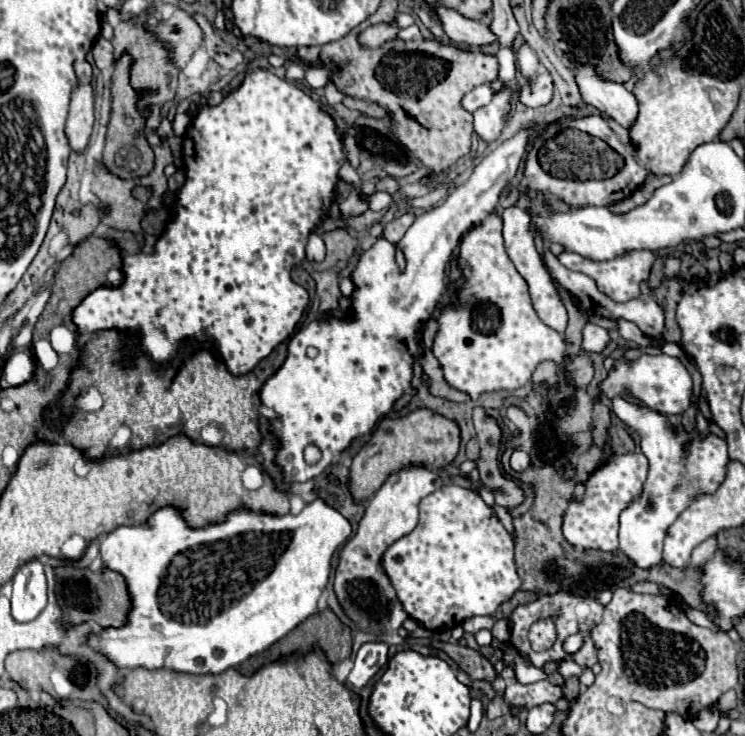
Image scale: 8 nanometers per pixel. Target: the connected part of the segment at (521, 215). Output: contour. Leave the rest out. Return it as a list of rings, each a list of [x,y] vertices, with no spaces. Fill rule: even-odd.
[[[509,206],[501,212],[501,218],[503,218],[503,240],[505,240],[505,250],[513,262],[513,266],[517,268],[517,272],[523,276],[523,280],[527,282],[529,286],[529,294],[531,294],[531,302],[533,302],[533,308],[537,312],[537,316],[541,318],[543,324],[547,324],[549,328],[557,330],[559,334],[565,332],[565,326],[567,326],[567,310],[559,298],[559,292],[555,290],[547,270],[543,268],[543,262],[541,262],[541,256],[535,248],[535,242],[533,242],[533,234],[529,232],[529,214],[517,206]]]

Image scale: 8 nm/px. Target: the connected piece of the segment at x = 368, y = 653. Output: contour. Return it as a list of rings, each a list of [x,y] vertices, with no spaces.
[[[369,642],[369,644],[363,644],[353,660],[353,668],[347,676],[347,686],[357,690],[357,688],[363,688],[385,664],[387,664],[387,644],[383,642]]]

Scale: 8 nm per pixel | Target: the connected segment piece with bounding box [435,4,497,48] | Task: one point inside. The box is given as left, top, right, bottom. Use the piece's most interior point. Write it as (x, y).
(465, 32)

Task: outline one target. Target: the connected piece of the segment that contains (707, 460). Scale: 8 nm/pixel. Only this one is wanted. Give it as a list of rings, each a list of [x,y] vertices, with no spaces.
[[[613,398],[611,412],[641,436],[639,448],[649,460],[649,472],[641,496],[635,498],[619,518],[619,550],[639,568],[651,568],[661,562],[663,538],[667,536],[669,526],[677,520],[679,512],[683,512],[697,496],[713,494],[723,482],[729,464],[727,444],[715,434],[699,438],[697,430],[687,432],[681,426],[675,428],[667,422],[665,414],[625,398]]]

